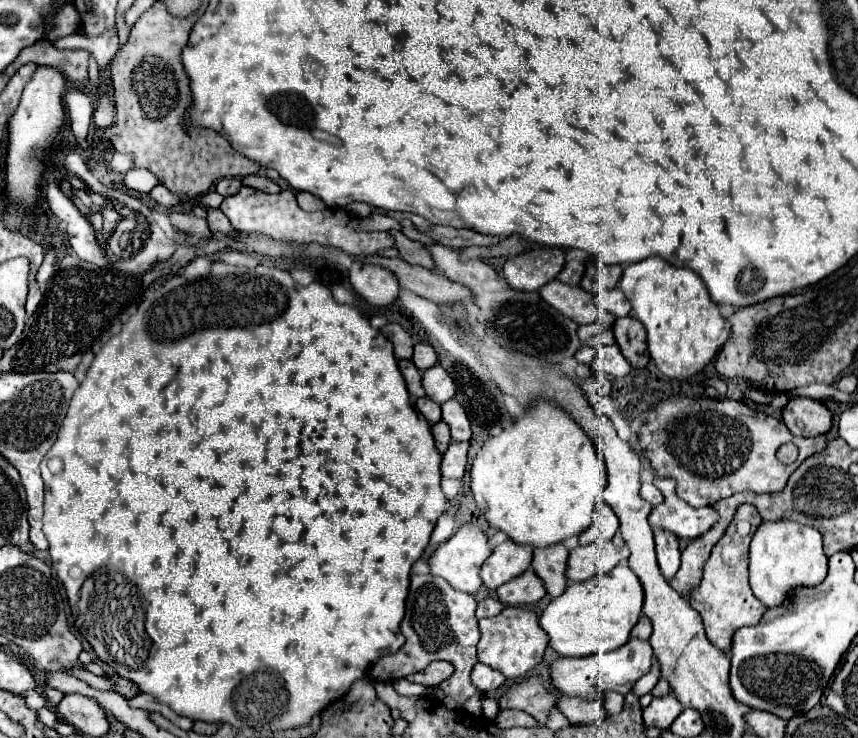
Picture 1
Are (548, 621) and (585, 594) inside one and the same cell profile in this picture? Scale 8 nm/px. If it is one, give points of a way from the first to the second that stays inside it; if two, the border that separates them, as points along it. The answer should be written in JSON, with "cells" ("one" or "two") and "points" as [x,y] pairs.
{"cells":"one","points":[[566,605]]}

